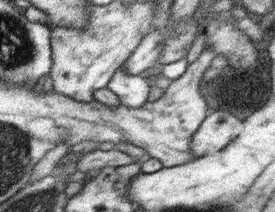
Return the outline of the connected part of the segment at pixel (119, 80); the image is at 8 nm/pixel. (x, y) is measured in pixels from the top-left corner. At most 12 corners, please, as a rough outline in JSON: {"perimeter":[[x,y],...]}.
{"perimeter":[[125,62],[106,86],[120,104],[138,108],[147,103],[150,83],[125,74]]}

